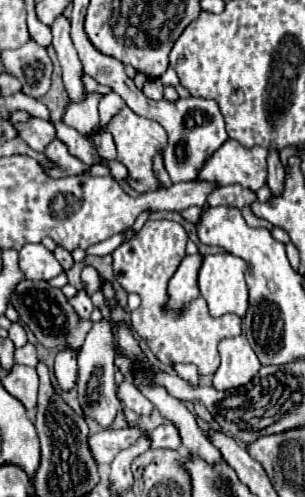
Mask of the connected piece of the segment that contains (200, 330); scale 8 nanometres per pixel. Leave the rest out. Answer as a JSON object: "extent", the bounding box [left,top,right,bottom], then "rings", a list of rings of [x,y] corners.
{"extent":[114,221,242,375],"rings":[[[146,221],[144,227],[134,235],[134,239],[122,243],[114,251],[114,275],[118,283],[128,291],[140,295],[142,303],[136,311],[132,311],[132,327],[140,339],[146,341],[148,349],[166,365],[172,363],[194,363],[200,375],[214,373],[220,365],[218,343],[226,337],[236,337],[242,333],[242,319],[238,315],[222,315],[214,319],[208,313],[206,301],[196,299],[190,303],[190,309],[180,315],[172,315],[164,311],[168,301],[166,285],[172,277],[172,271],[178,269],[184,251],[186,251],[188,235],[184,227],[176,221]]]}

